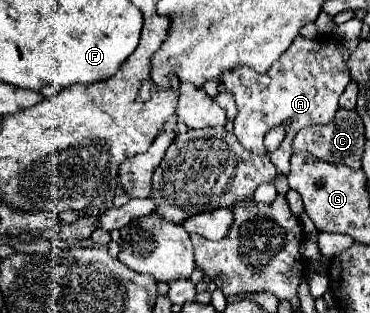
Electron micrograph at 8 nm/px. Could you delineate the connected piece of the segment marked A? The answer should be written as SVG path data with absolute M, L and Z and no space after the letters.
M324 34L318 38L296 36L292 46L280 56L280 60L276 60L276 64L272 64L270 72L258 74L252 72L252 68L234 68L224 72L224 76L220 78L220 82L236 100L238 114L234 118L234 134L246 150L260 156L266 154L262 142L264 134L278 124L288 124L286 138L280 148L268 152L272 164L282 174L290 172L292 140L296 132L312 124L328 124L338 110L340 94L352 82L338 46L340 42L332 34Z

